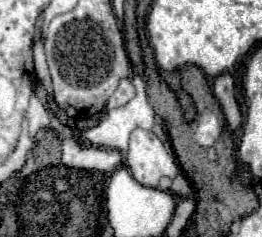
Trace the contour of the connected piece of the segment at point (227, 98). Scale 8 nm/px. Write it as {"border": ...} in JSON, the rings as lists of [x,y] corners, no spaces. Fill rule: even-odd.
{"border":[[[230,73],[218,75],[214,79],[214,97],[218,99],[218,103],[224,111],[228,127],[232,131],[236,131],[242,123],[242,113],[240,113],[240,107],[236,103],[236,97],[234,97],[234,79],[232,79]]]}

